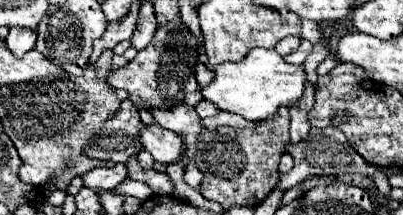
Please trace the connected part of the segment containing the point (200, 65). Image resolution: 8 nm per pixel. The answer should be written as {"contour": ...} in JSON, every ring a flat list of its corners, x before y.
{"contour":[[199,44,199,62,197,62,197,82,199,86,203,84,209,84,213,80,213,70,209,70,207,66,207,56,203,54,203,48]]}

